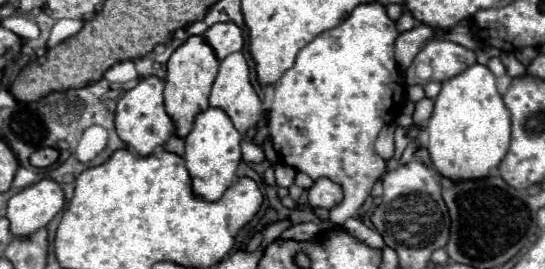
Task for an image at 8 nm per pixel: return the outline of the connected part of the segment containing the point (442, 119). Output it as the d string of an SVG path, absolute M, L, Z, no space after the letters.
M472 65L460 75L442 83L442 91L434 101L434 113L428 121L428 141L426 149L430 153L430 161L434 171L450 181L472 181L484 179L492 169L500 165L510 147L510 117L508 109L502 103L502 97L496 89L496 77L490 73L486 65Z

